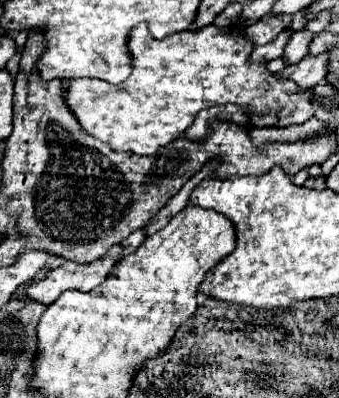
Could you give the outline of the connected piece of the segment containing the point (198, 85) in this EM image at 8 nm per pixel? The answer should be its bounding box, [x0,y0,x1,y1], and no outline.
[63,23,315,155]

